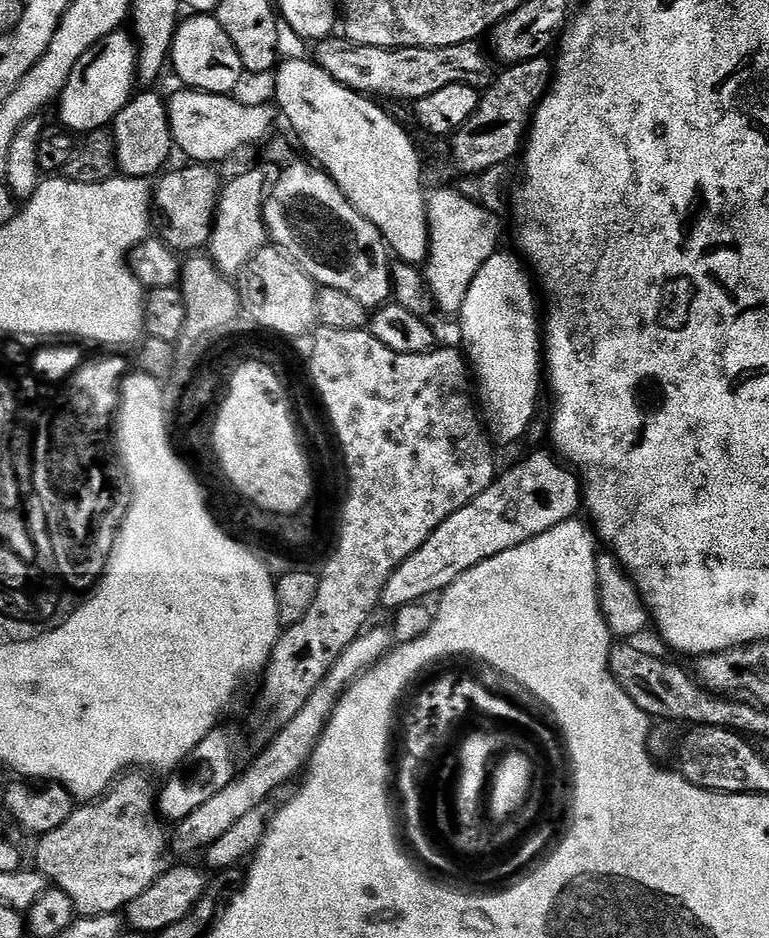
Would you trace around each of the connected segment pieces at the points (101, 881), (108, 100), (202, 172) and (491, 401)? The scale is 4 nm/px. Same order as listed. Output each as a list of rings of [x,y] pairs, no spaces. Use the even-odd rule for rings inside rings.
[[[129,771],[119,777],[99,800],[81,803],[74,814],[58,826],[58,830],[50,830],[50,834],[35,841],[36,871],[48,879],[49,885],[70,894],[81,917],[111,916],[127,909],[128,904],[134,902],[146,886],[150,886],[150,882],[170,867],[170,836],[167,831],[164,833],[165,825],[158,819],[158,792],[155,787],[152,789],[151,782],[144,776],[147,775],[143,771]]]
[[[121,30],[102,38],[91,50],[82,54],[82,58],[78,58],[78,66],[74,66],[66,86],[59,94],[59,123],[73,134],[83,134],[109,127],[134,95],[132,83],[135,85],[138,80],[137,51],[135,36],[131,31]]]
[[[195,162],[187,166],[165,171],[154,184],[154,208],[159,215],[160,212],[164,215],[162,239],[177,254],[196,254],[209,247],[222,187],[215,167]]]
[[[497,250],[478,270],[478,274],[475,274],[466,293],[466,300],[458,313],[460,336],[464,339],[462,351],[478,389],[486,431],[497,445],[512,444],[515,440],[529,435],[537,419],[536,399],[540,396],[540,380],[542,384],[542,316],[540,320],[540,312],[536,309],[537,289],[534,287],[533,277],[527,271],[524,273],[520,264],[522,265],[522,260],[519,255],[511,256],[504,250]]]

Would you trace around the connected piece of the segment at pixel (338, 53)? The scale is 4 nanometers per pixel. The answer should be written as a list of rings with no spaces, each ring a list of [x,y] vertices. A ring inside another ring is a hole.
[[[347,38],[334,39],[323,39],[315,45],[316,63],[338,82],[372,98],[389,96],[392,100],[415,102],[442,90],[442,86],[465,84],[477,90],[486,90],[494,79],[493,57],[483,47],[480,49],[481,45],[474,40],[458,46],[437,48],[379,48],[353,44]]]

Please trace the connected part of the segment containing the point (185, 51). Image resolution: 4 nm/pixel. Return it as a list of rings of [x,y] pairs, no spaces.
[[[188,14],[181,19],[174,34],[170,68],[176,71],[181,85],[196,88],[200,92],[225,94],[231,94],[238,78],[245,72],[242,58],[238,58],[238,50],[234,50],[234,42],[230,42],[230,34],[222,30],[212,14]]]

